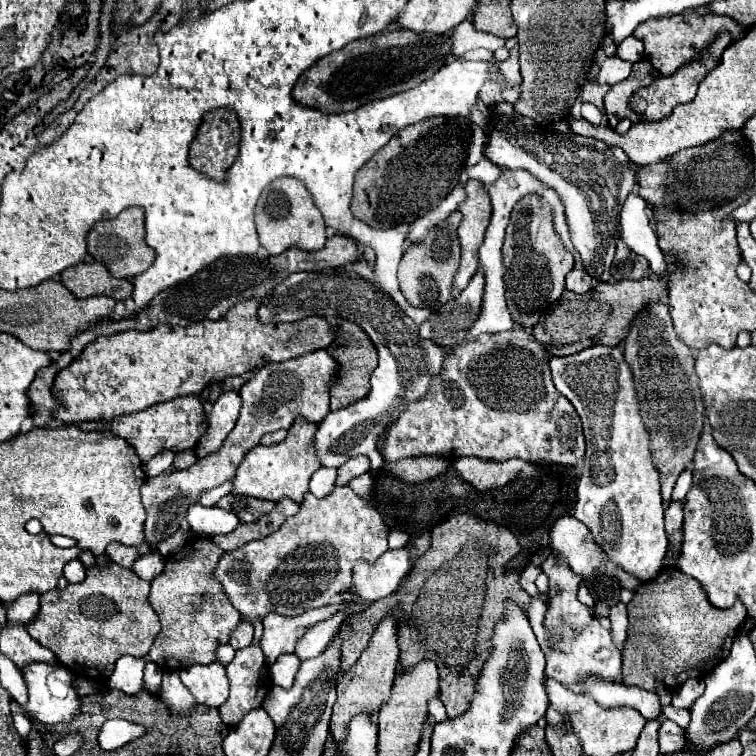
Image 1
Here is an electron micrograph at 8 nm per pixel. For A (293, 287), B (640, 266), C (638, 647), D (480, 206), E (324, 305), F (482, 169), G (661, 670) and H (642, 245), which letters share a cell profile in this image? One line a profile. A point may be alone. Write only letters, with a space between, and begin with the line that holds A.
A E
B
C G
D
F
H

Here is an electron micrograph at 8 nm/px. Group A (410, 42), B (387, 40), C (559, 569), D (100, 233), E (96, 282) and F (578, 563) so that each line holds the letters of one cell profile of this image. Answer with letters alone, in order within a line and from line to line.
A B
C
D
E
F

